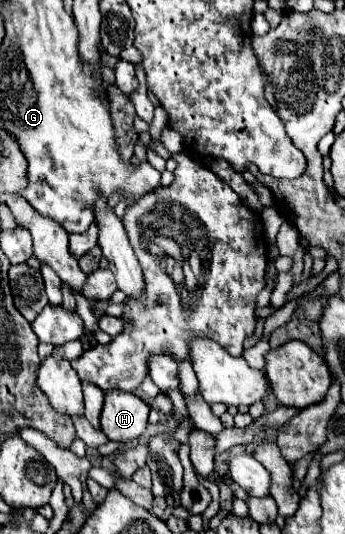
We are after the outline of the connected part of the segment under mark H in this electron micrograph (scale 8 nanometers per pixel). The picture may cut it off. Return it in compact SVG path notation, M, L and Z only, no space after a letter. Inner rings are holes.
M109 391L101 413L101 431L119 443L131 443L141 437L147 427L149 405L133 393Z

